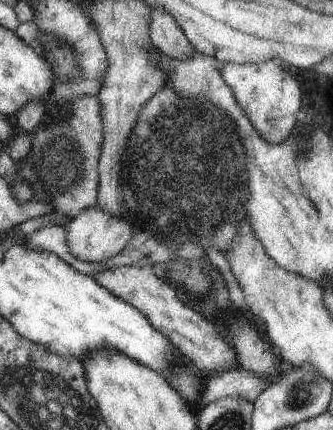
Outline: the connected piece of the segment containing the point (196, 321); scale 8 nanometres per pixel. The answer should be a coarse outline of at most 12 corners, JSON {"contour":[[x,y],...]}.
{"contour":[[153,266],[92,276],[148,316],[198,370],[233,367],[235,347],[183,305]]}

